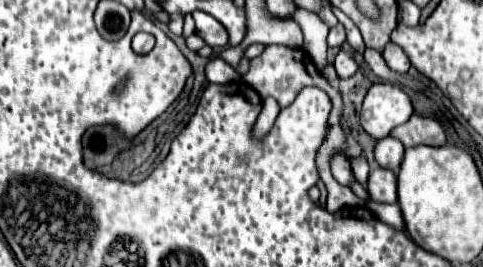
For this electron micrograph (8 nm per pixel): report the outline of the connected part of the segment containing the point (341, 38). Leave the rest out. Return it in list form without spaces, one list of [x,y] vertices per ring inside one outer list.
[[[337,24],[329,30],[329,36],[327,36],[327,44],[329,46],[341,46],[345,42],[345,28],[343,24]]]

